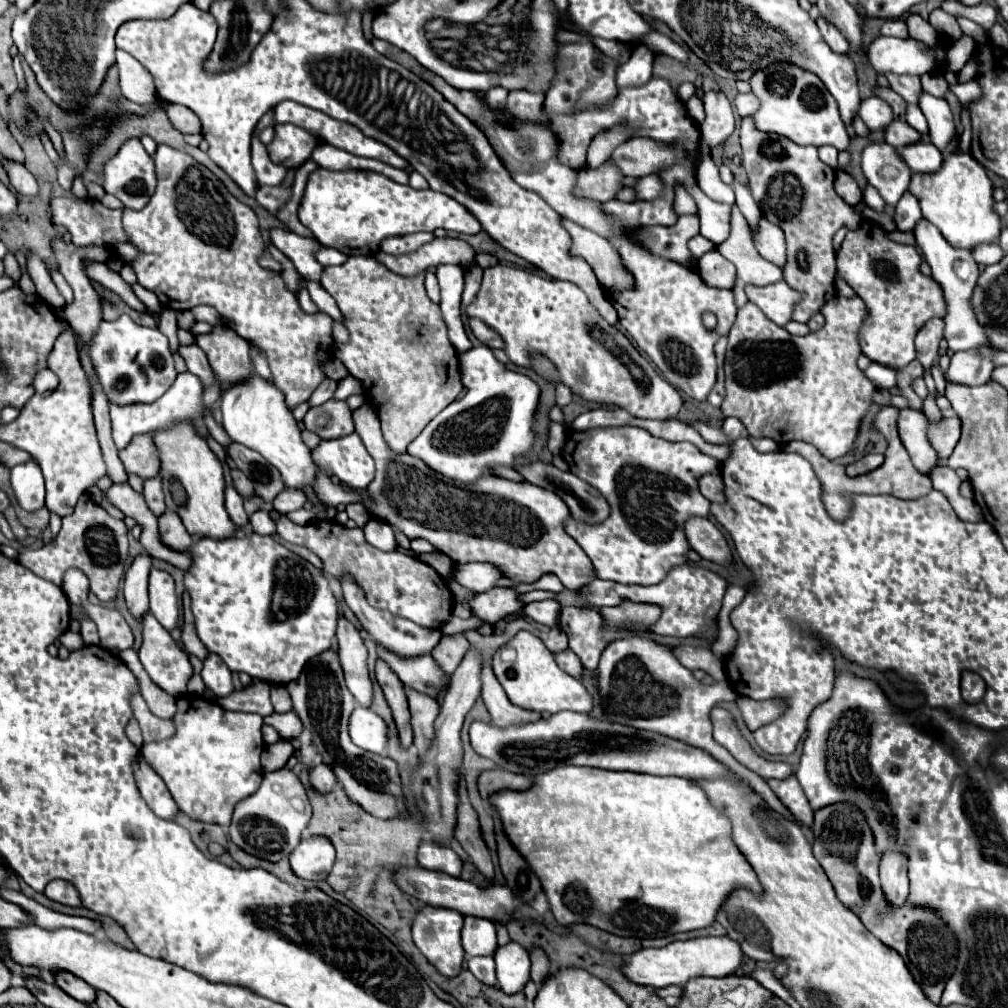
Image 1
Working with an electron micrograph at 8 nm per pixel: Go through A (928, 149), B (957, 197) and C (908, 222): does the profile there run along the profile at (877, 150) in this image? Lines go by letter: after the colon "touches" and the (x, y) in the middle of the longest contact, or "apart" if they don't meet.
A: touches (906, 165)
B: touches (909, 181)
C: touches (900, 198)

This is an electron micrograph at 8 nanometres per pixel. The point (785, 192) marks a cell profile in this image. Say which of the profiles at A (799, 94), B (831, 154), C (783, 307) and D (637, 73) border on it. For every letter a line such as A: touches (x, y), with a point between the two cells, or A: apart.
A: touches (780, 135)
B: touches (823, 162)
C: touches (797, 292)
D: apart

